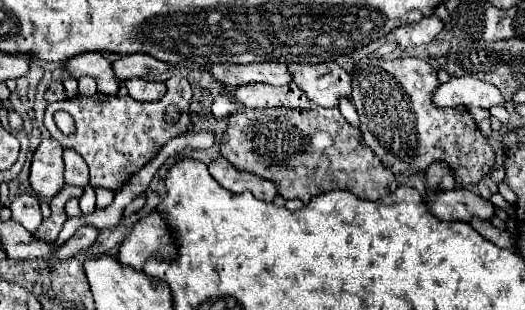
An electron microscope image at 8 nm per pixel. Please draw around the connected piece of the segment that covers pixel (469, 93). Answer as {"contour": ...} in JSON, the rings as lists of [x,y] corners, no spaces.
{"contour":[[[451,77],[449,83],[443,83],[435,93],[433,101],[437,107],[483,107],[491,109],[493,105],[505,105],[505,99],[497,87],[473,79],[473,77]]]}

